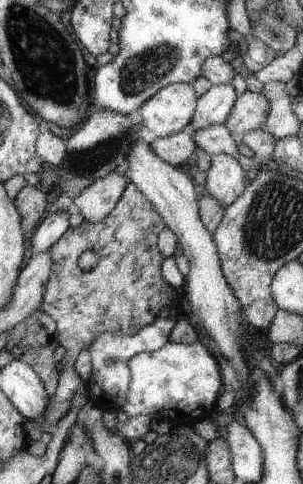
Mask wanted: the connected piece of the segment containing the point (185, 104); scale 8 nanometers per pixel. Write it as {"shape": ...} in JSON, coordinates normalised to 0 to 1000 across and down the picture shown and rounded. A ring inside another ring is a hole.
{"shape":[[[548,176],[455,225],[455,250],[488,262],[515,279],[515,287],[581,279],[634,250],[647,209],[653,196],[634,176]]]}

